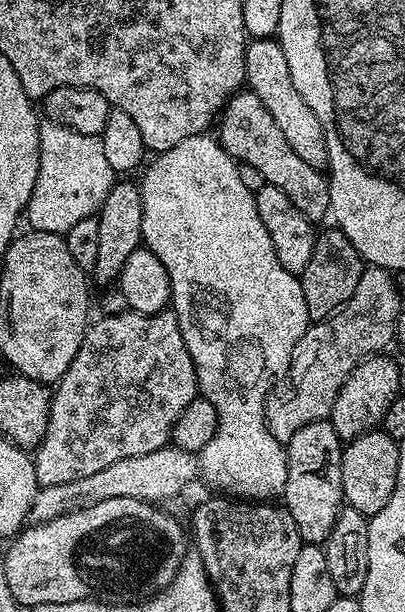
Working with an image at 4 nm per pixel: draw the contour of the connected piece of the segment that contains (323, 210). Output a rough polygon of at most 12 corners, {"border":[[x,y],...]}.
{"border":[[240,90],[217,139],[318,222],[329,180],[296,154],[261,98]]}

